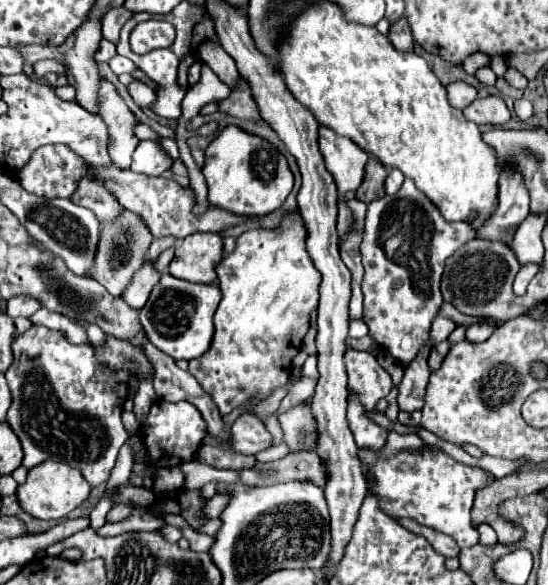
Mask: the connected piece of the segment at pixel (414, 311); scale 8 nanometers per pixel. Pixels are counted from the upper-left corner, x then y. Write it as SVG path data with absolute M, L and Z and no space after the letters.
M405 178L403 186L399 188L399 192L395 196L383 196L381 200L373 200L367 208L367 218L365 218L365 232L363 232L363 242L361 242L361 256L363 256L363 268L365 268L365 278L363 278L363 296L365 296L365 312L363 312L363 320L367 322L369 326L369 336L379 344L383 346L399 364L403 366L409 366L417 354L421 352L421 348L433 348L433 340L431 340L431 322L433 318L437 316L439 312L439 306L443 302L441 298L441 290L439 290L439 280L441 280L441 274L443 274L443 268L445 268L445 260L463 244L467 244L469 240L473 240L475 228L467 222L447 222L441 214L439 214L439 208L423 194L419 192L419 188L415 186L415 182L411 178Z

